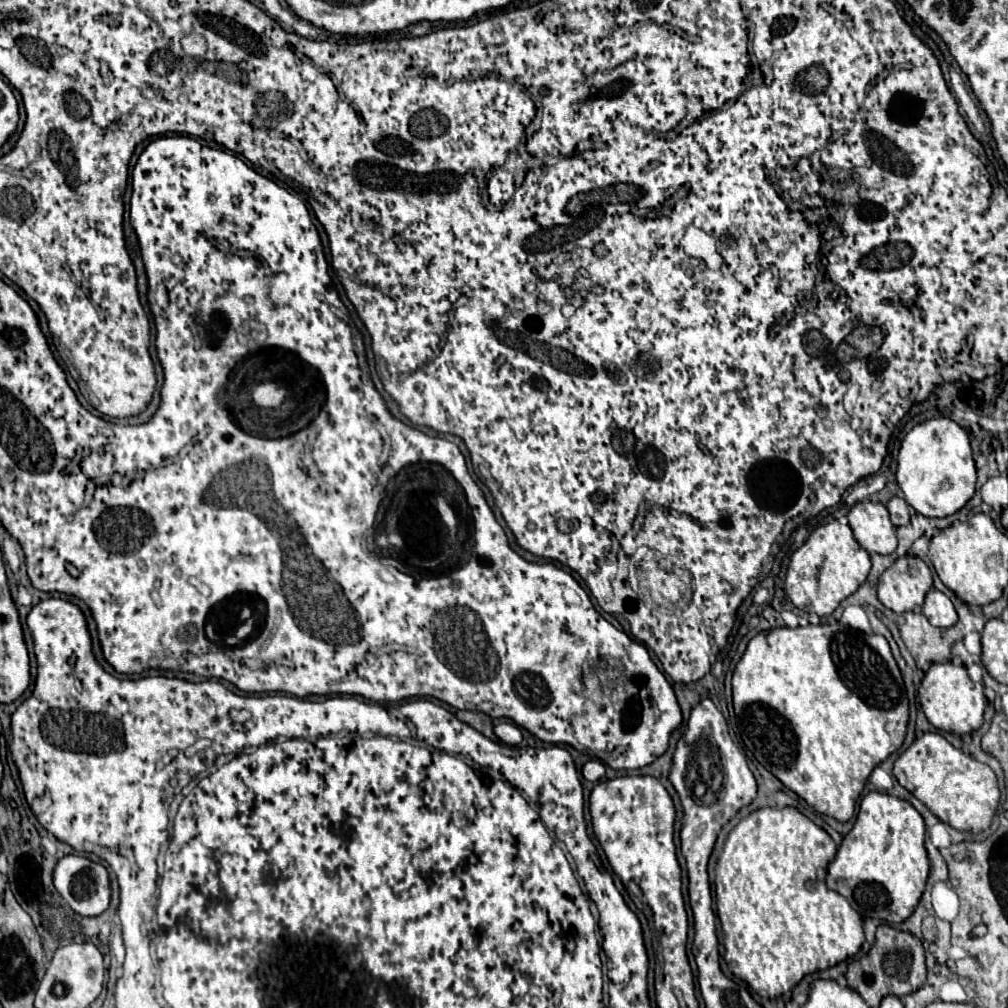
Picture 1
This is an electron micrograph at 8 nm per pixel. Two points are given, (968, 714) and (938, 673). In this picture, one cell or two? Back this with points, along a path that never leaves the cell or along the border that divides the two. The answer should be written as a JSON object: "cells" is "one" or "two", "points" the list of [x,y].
{"cells":"one","points":[[955,694]]}

